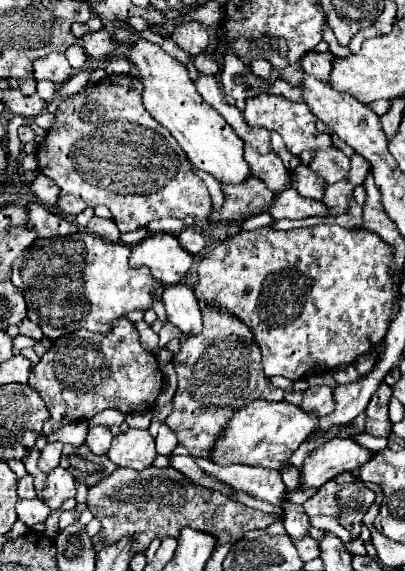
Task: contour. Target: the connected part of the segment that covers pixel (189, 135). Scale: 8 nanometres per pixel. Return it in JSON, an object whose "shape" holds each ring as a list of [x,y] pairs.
{"shape":[[[144,38],[128,46],[126,58],[130,64],[138,66],[138,78],[144,86],[144,108],[154,120],[168,128],[196,168],[212,174],[222,184],[240,184],[250,176],[250,168],[246,168],[246,160],[242,156],[242,140],[238,140],[226,120],[202,100],[184,64],[166,54],[158,44]]]}

